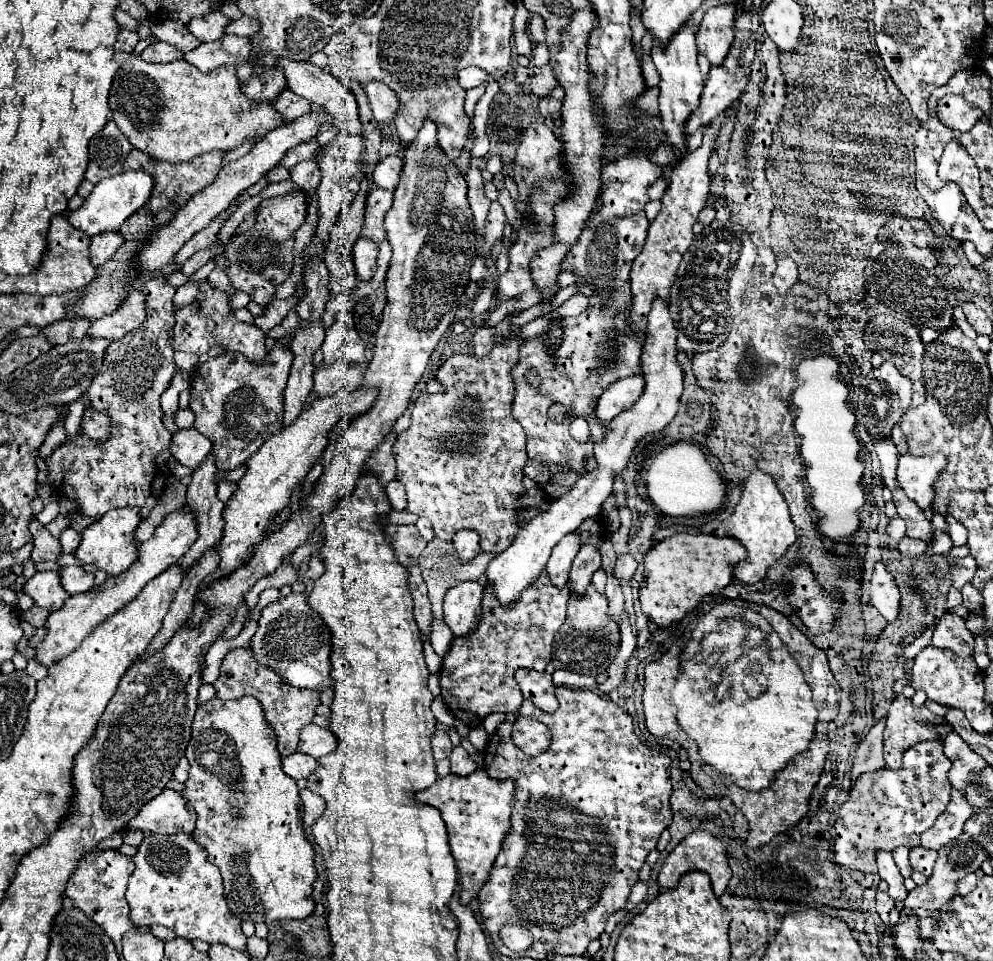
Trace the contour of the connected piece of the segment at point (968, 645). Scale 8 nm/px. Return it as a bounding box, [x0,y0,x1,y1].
[933,613,973,655]

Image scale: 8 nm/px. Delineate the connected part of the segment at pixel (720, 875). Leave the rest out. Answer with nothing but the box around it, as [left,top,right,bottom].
[659,831,731,897]

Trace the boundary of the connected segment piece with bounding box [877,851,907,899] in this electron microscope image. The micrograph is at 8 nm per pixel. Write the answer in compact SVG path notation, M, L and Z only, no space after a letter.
M887 851L877 853L877 873L881 879L885 879L889 883L889 895L893 899L907 897L907 889L903 887L903 877L901 877L891 853L887 853Z

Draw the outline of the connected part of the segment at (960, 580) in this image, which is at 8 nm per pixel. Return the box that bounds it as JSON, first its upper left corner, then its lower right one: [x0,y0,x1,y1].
[951,555,977,589]

